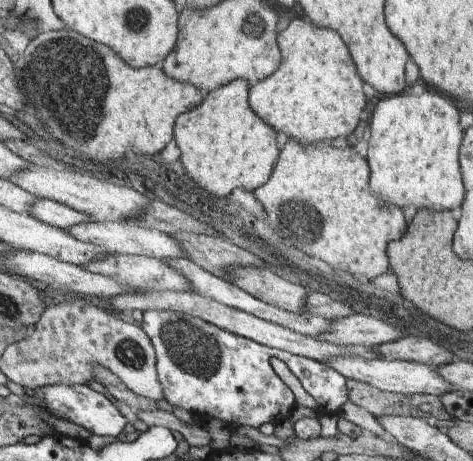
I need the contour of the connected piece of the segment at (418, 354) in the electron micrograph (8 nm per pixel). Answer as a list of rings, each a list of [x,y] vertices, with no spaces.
[[[404,336],[401,339],[380,345],[376,350],[383,359],[416,362],[434,368],[456,360],[444,346],[428,340],[428,338],[407,338]]]

